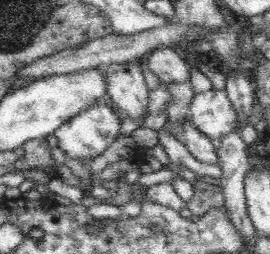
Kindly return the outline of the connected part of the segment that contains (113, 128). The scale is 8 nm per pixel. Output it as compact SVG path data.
M104 101L94 103L89 109L80 114L69 118L62 126L59 126L54 132L58 139L58 146L66 156L74 159L94 159L98 158L104 150L120 136L122 116L116 115L113 108L107 106Z

